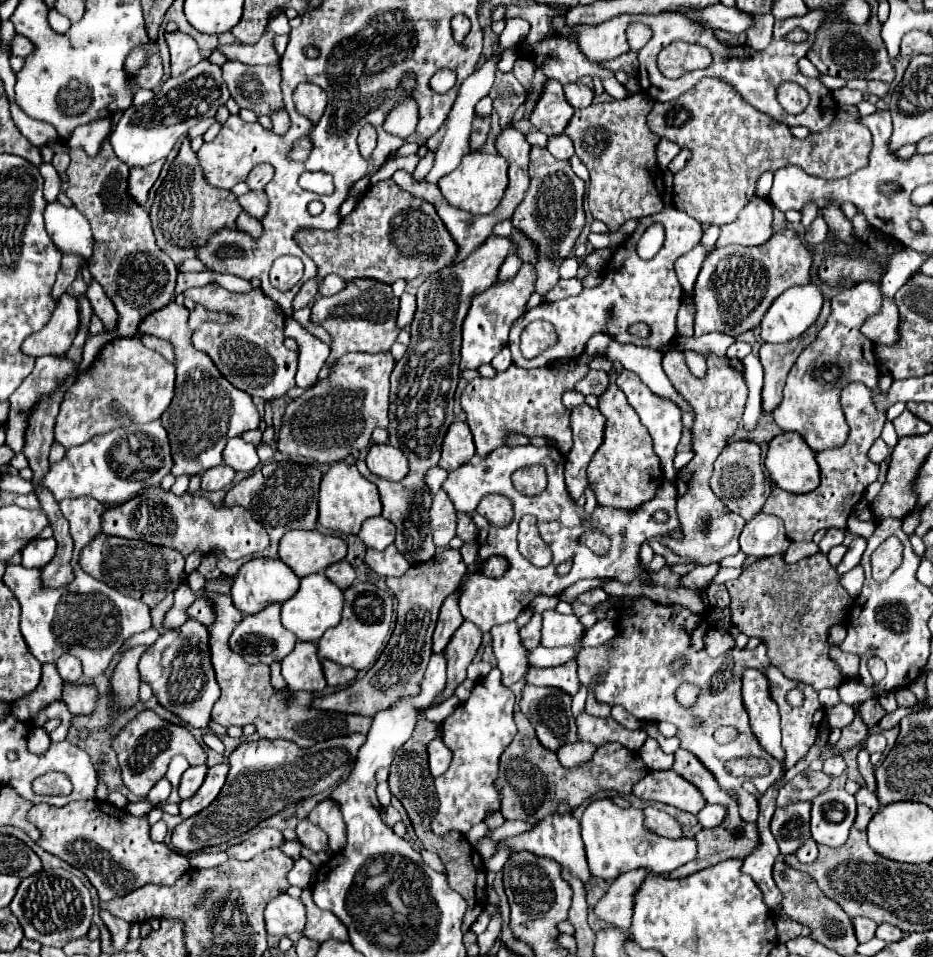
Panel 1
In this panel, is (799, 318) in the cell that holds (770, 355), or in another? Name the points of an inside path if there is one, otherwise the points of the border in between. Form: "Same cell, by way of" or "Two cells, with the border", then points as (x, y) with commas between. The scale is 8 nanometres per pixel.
Two cells, with the border (763, 342), (777, 345), (800, 337), (801, 334), (805, 333), (805, 330), (809, 329), (809, 326), (813, 325), (813, 322), (817, 321), (824, 301)

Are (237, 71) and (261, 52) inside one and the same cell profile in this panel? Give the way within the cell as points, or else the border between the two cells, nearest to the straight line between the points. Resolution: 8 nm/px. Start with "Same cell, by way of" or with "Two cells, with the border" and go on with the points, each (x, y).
Two cells, with the border (228, 61), (238, 60), (239, 62), (243, 62), (243, 64), (248, 65), (280, 65)

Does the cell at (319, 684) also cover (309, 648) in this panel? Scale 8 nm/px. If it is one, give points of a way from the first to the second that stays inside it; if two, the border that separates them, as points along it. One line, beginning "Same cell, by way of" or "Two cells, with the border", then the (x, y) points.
Same cell, by way of (313, 666)

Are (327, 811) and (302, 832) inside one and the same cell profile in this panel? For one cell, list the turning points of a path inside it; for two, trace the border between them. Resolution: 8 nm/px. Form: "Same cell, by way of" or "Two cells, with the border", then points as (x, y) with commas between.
Two cells, with the border (306, 819), (306, 821), (312, 822), (315, 826), (321, 827), (321, 830), (324, 830), (327, 833), (327, 836), (329, 836), (329, 847)

